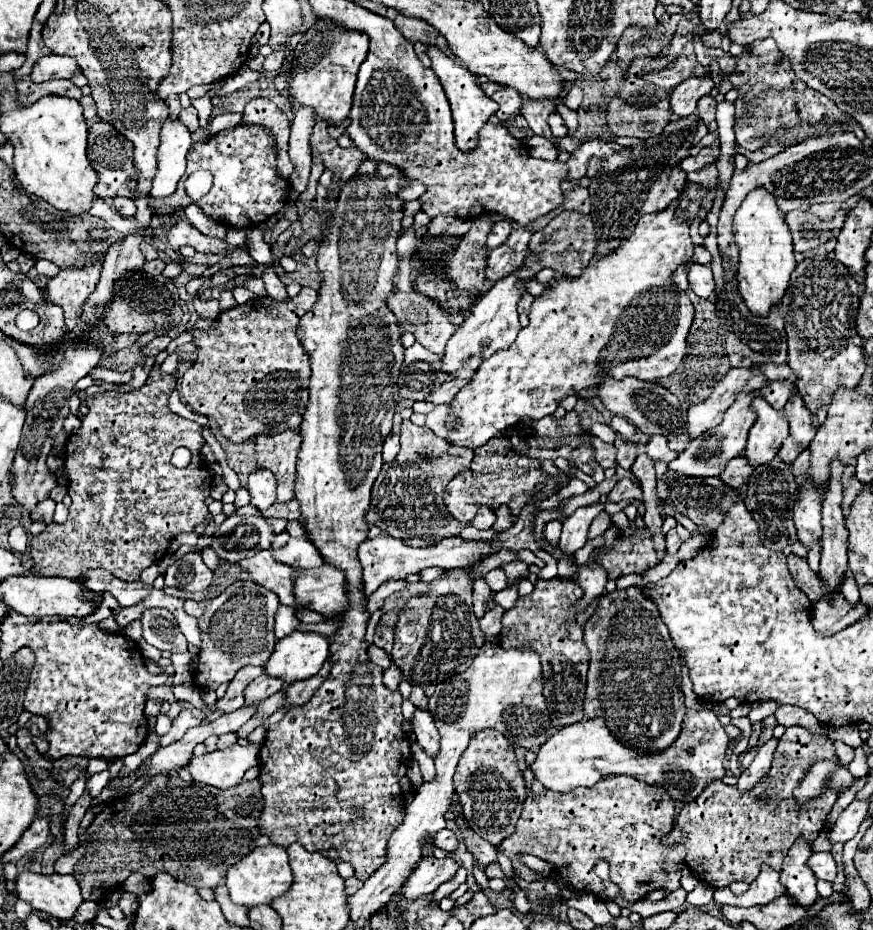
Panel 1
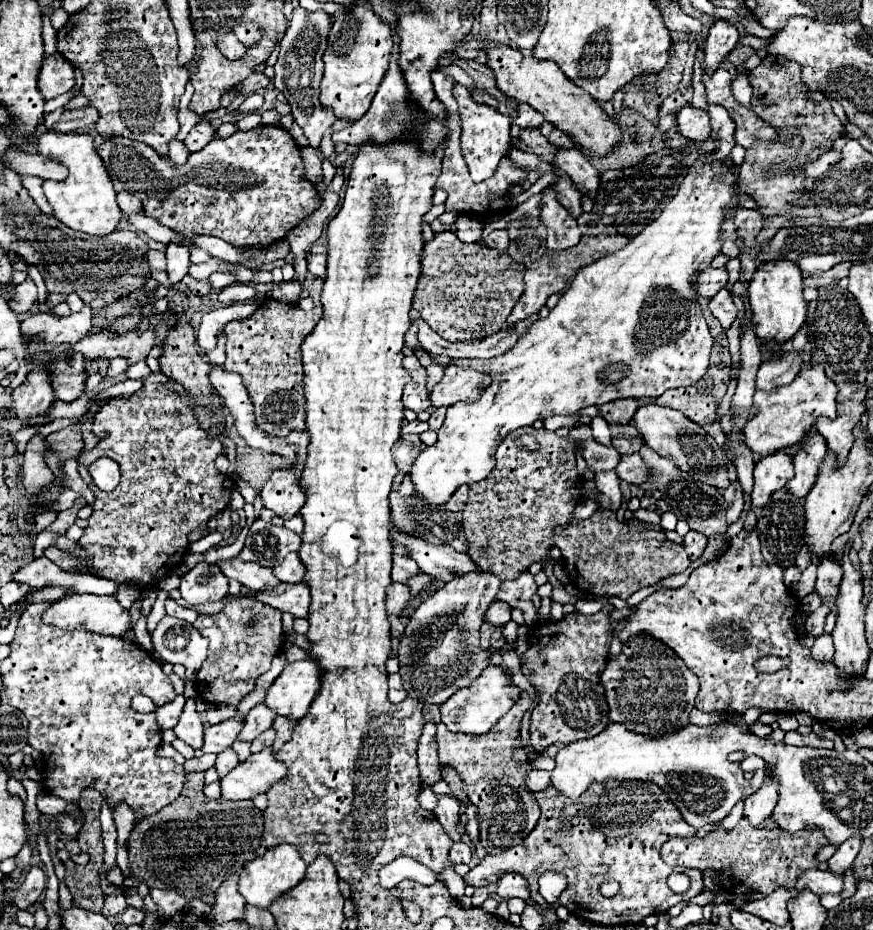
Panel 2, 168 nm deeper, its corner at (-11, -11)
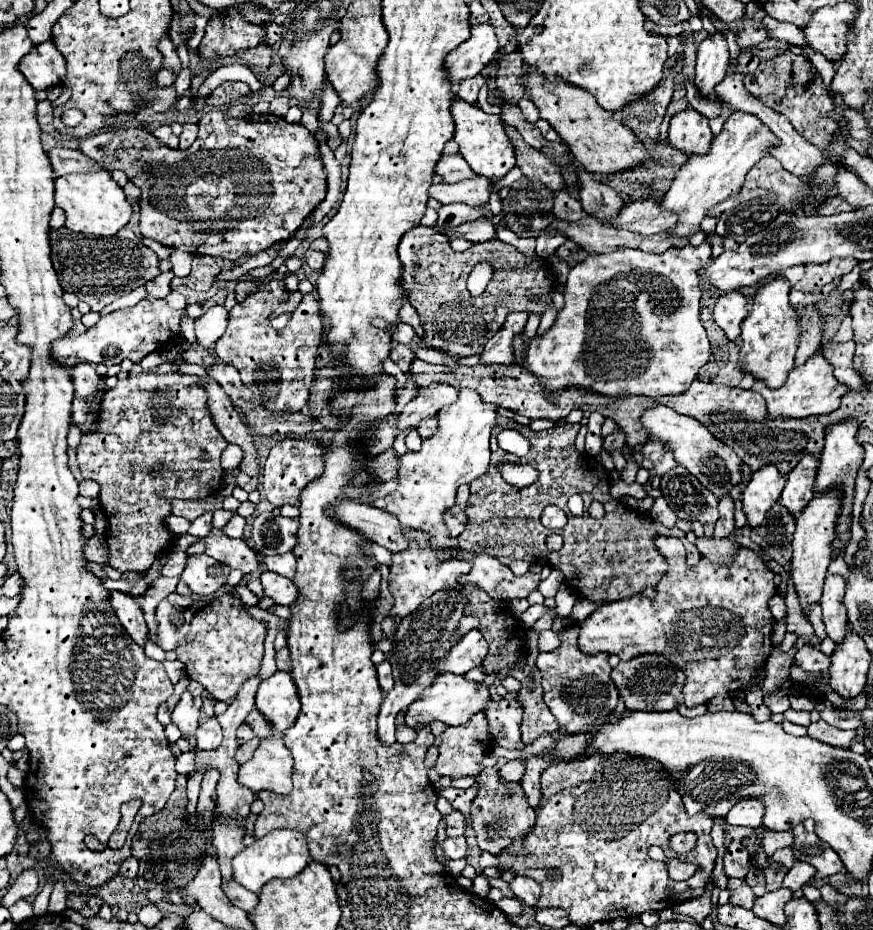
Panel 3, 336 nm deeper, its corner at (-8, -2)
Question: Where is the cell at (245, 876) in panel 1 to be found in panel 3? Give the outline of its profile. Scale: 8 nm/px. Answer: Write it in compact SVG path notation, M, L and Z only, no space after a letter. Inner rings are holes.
M274 830L262 838L256 838L250 846L246 846L240 854L236 854L234 866L234 880L252 892L260 892L260 888L272 878L294 878L300 874L310 862L308 842L306 836L298 830Z

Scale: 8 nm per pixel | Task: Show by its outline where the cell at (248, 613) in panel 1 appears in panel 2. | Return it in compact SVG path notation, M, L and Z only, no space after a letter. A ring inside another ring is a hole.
M239 597L221 613L199 615L193 627L209 639L209 655L197 673L199 695L207 703L237 705L255 687L255 679L269 671L273 657L283 647L283 611L261 603L257 597Z

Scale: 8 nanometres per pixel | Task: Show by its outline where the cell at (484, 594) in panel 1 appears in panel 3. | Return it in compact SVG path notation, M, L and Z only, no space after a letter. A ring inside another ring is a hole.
M470 630L460 644L456 644L444 658L436 662L438 674L466 674L474 666L480 666L488 654L488 644L478 630Z

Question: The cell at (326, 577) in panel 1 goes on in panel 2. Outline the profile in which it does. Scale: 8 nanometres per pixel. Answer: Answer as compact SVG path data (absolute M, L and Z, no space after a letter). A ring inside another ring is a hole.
M281 583L281 587L277 587L277 591L263 591L263 593L255 593L255 595L263 603L277 607L283 613L291 613L295 617L309 615L311 589L305 583Z

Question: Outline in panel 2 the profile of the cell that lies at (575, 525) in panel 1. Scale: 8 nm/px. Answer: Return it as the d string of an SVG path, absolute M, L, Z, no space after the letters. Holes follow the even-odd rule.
M603 471L595 475L595 485L597 489L609 497L611 501L611 511L617 513L621 507L621 479L617 477L615 471Z

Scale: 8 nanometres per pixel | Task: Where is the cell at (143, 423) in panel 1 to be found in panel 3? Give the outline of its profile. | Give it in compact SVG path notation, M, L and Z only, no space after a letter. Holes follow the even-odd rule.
M172 374L172 376L138 376L138 378L126 378L126 380L120 380L116 384L116 388L108 390L102 398L102 414L100 414L100 422L98 422L98 430L96 432L90 432L90 434L84 434L82 436L82 444L78 448L78 466L80 466L80 472L84 478L88 480L94 480L100 484L100 502L102 502L102 508L104 508L104 514L108 518L108 534L106 534L106 544L110 548L110 566L120 570L120 572L148 572L148 568L152 566L152 562L156 560L156 554L162 552L164 548L172 546L174 542L174 534L166 528L164 524L164 518L170 516L170 502L174 498L182 498L182 500L196 500L196 498L206 498L214 492L218 492L222 488L222 466L220 466L220 454L222 450L228 446L228 442L222 438L222 434L218 432L218 428L214 426L212 422L212 416L210 416L210 410L208 410L208 404L206 404L206 392L198 386L202 384L204 380L200 376L178 376L178 374ZM202 454L206 454L202 458ZM156 468L158 474L152 474L150 470Z

